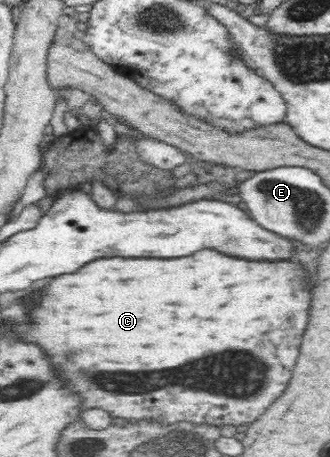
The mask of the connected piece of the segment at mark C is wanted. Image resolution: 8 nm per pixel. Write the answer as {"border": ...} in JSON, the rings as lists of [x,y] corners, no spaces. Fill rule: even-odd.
{"border":[[[200,250],[184,258],[100,258],[96,262],[86,264],[82,270],[66,276],[54,278],[48,288],[44,302],[34,312],[34,328],[30,328],[24,338],[36,340],[40,346],[44,346],[54,362],[64,368],[64,374],[70,378],[74,390],[78,390],[84,396],[84,409],[102,406],[102,410],[110,413],[112,418],[118,417],[127,421],[136,421],[146,417],[158,419],[165,423],[176,421],[192,421],[193,423],[208,423],[220,426],[242,426],[253,423],[266,409],[286,390],[294,360],[298,356],[298,346],[302,342],[302,334],[308,326],[312,308],[312,278],[308,270],[302,268],[298,260],[248,260],[238,256],[228,256],[216,250]],[[68,352],[74,352],[72,364],[66,356]],[[282,370],[288,370],[288,376],[282,376]],[[88,398],[96,398],[98,402],[90,406]]]}

